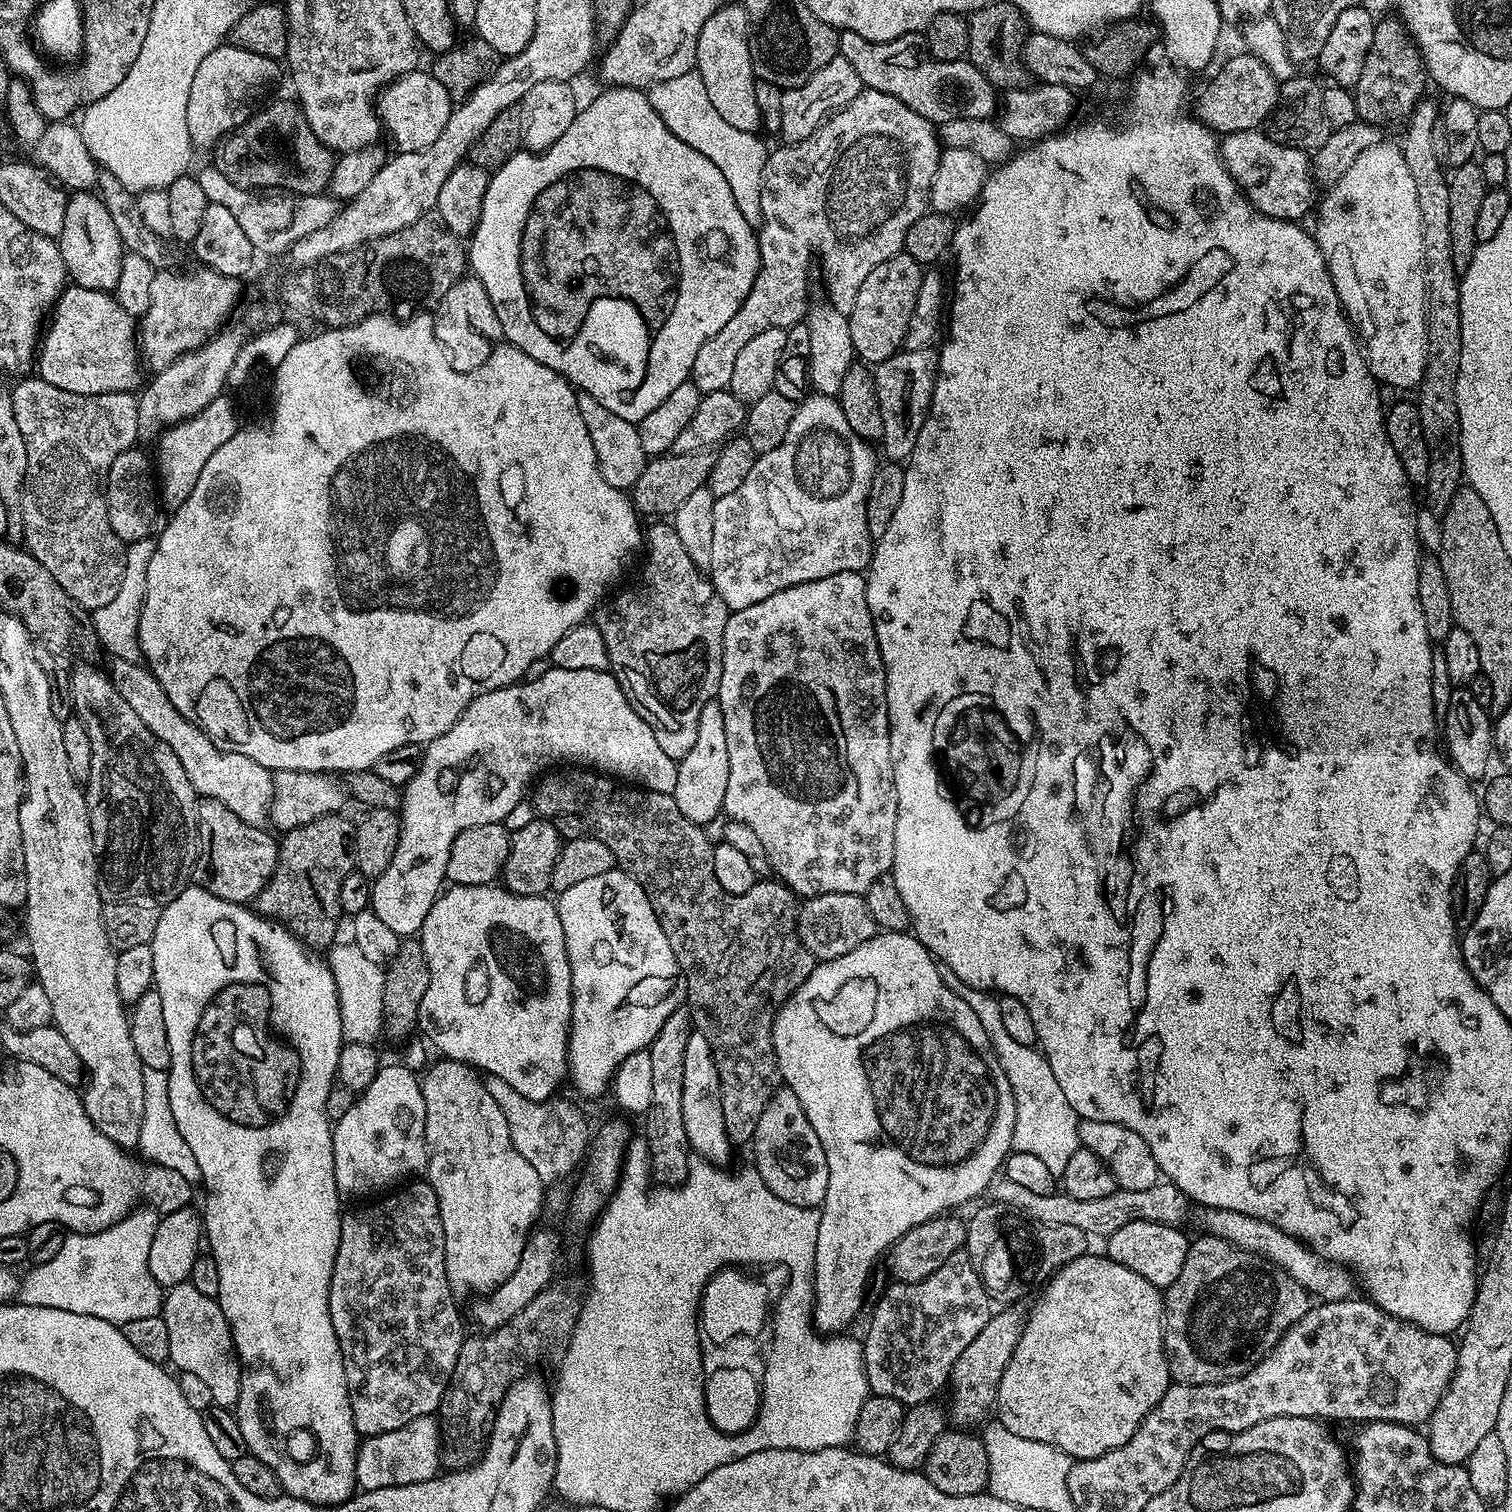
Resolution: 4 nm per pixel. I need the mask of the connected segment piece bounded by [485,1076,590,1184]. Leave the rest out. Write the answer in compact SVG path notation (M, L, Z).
M497 1076L485 1079L487 1090L494 1097L494 1102L501 1107L510 1129L510 1138L514 1148L530 1166L537 1171L541 1181L551 1184L570 1173L574 1166L585 1157L590 1144L590 1128L581 1110L574 1104L553 1098L550 1100L532 1100L524 1098Z

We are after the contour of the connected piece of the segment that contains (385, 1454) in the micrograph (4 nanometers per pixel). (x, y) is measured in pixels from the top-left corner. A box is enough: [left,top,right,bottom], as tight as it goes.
[356,1415,442,1492]

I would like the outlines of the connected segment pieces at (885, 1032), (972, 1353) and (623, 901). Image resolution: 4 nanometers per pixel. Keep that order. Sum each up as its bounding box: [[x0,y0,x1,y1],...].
[[772,931,1016,1334],[950,1306,1026,1426],[555,870,682,1096]]

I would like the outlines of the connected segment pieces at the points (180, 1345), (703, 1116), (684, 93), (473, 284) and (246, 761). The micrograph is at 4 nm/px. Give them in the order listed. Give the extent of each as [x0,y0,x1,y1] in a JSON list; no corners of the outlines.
[[162,1282,242,1409],[682,1030,734,1166],[647,70,769,229],[434,274,504,372],[106,659,272,828]]

